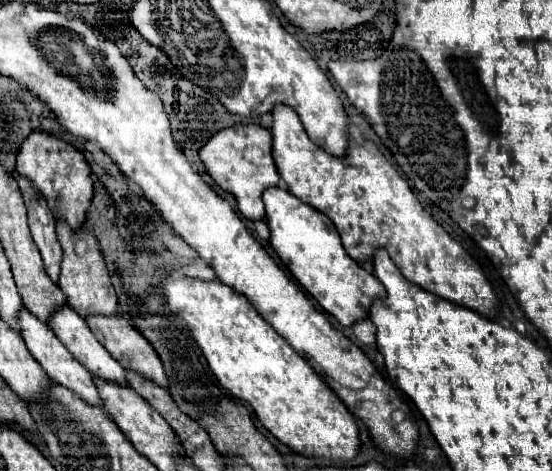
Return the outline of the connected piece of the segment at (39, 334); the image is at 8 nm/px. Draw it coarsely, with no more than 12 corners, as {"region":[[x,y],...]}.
{"region":[[28,309],[20,329],[48,377],[102,407],[90,371]]}

